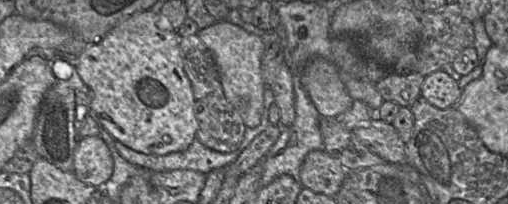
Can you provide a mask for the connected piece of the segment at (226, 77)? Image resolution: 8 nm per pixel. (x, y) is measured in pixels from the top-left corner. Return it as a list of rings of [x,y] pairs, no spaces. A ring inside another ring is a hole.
[[[226,21],[199,29],[197,35],[214,57],[225,98],[240,112],[246,127],[257,127],[264,112],[264,91],[267,88],[261,72],[264,51],[261,37]]]

